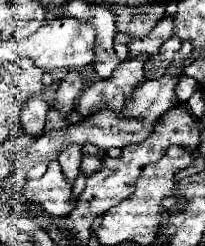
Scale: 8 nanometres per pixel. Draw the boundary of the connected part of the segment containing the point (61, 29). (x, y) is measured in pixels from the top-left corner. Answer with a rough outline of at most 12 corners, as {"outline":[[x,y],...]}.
{"outline":[[74,17],[44,23],[18,57],[40,69],[94,61],[96,29]]}

